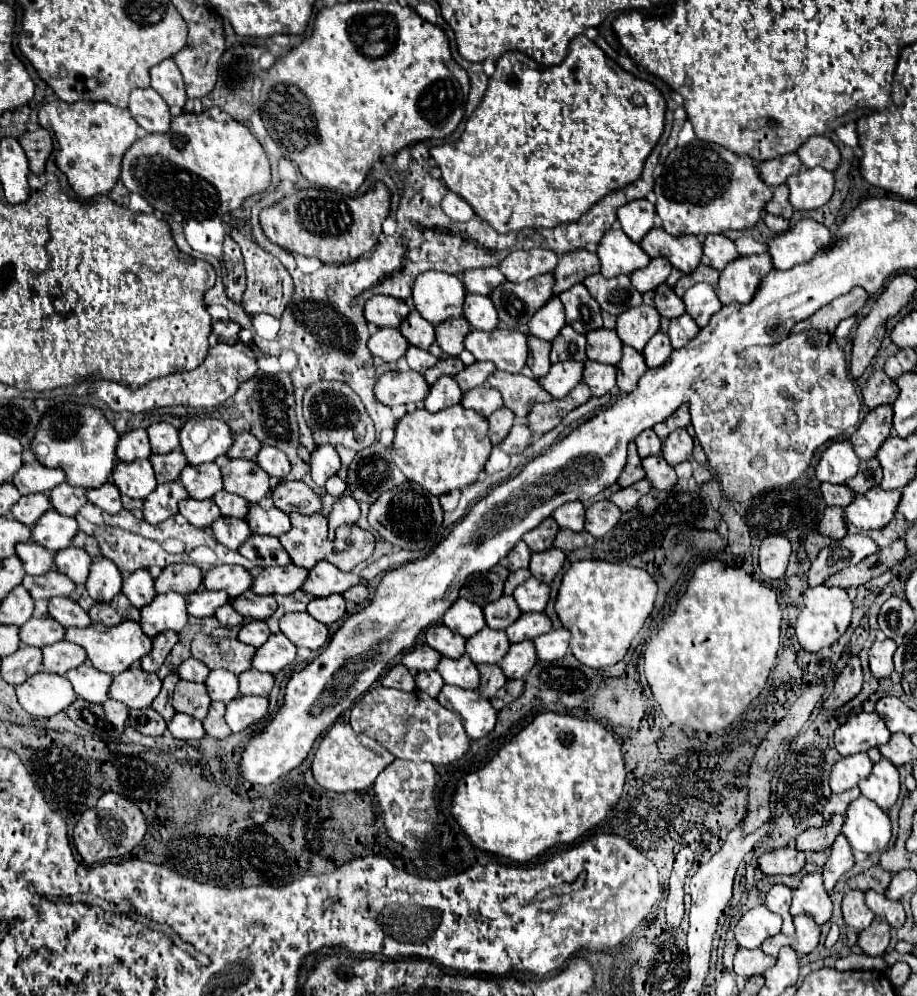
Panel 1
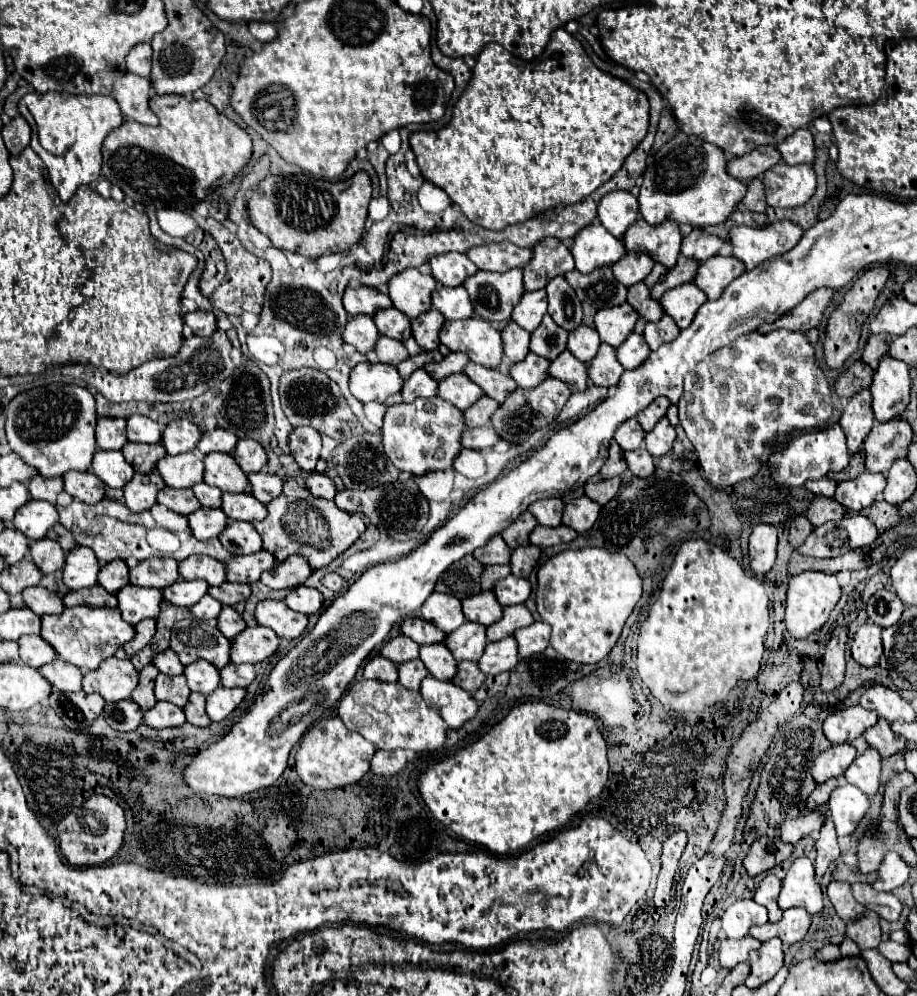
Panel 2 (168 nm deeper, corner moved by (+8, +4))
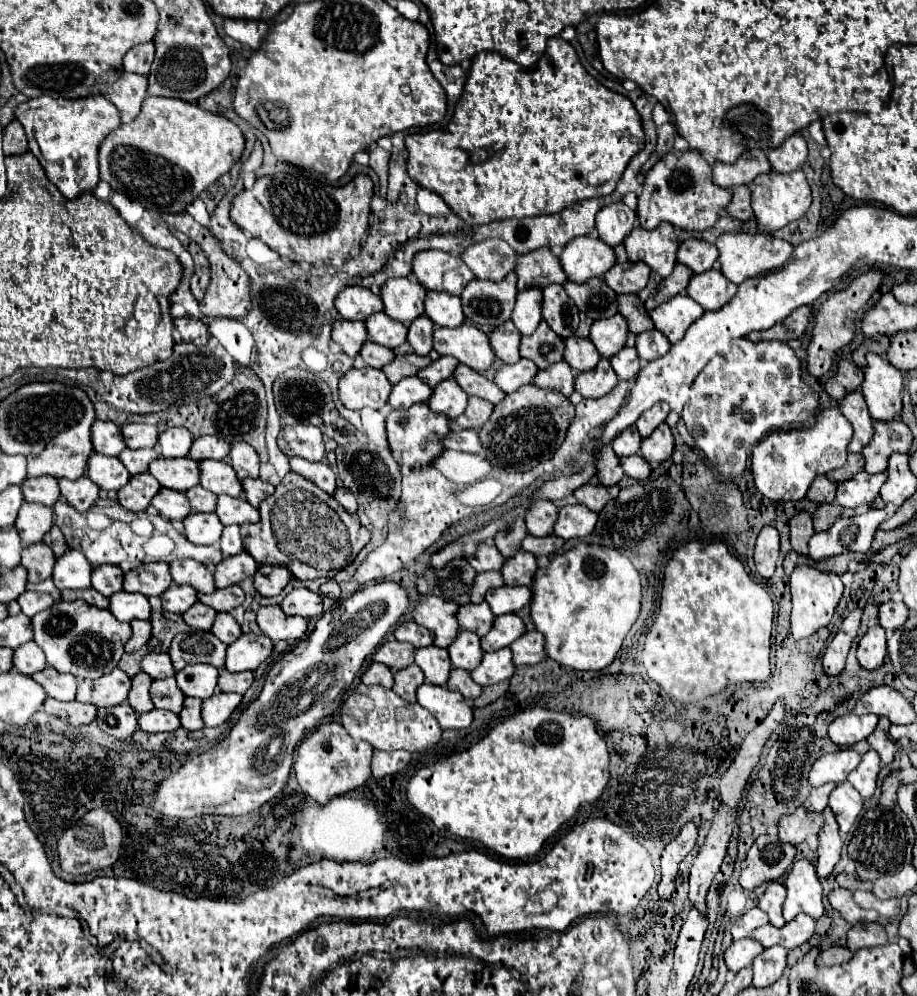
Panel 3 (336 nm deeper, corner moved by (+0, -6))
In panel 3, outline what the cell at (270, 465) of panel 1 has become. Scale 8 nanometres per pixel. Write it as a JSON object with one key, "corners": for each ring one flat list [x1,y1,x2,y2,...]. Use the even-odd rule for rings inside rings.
{"corners":[[235,443,229,453,229,459,239,479,259,477,259,455,247,443]]}

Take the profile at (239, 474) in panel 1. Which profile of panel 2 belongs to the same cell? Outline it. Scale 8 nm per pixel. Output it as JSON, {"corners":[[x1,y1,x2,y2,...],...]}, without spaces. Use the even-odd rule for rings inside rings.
{"corners":[[209,453,205,457,203,481,229,493,243,493,249,485,247,475,229,453]]}

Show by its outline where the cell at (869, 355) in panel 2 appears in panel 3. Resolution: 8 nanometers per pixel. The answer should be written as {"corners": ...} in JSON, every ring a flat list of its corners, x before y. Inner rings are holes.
{"corners":[[877,335,877,337,867,337,855,351,853,351,853,359,857,365,865,367,865,355,871,351,871,353,877,353,877,355,885,355,887,349,891,345,891,339,889,337,883,337,883,335]]}

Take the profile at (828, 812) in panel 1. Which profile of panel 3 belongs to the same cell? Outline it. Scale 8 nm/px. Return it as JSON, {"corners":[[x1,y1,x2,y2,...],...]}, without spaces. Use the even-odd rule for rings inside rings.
{"corners":[[827,783,823,787,817,787,811,791,811,795,805,801,805,809,815,811,815,813,823,813,823,809,829,805,829,795,833,791,835,783]]}

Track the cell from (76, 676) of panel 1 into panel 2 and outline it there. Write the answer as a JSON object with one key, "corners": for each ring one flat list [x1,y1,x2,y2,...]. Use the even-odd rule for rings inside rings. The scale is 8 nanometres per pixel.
{"corners":[[55,659,43,667,39,667,39,673,53,685,53,689,69,693,69,691,81,691,81,671,75,665,69,665,61,659]]}

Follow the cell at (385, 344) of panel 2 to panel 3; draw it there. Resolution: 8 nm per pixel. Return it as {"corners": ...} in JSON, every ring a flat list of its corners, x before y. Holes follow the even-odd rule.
{"corners":[[367,341,361,349,361,357,363,361,369,365,369,367,375,367,375,369,381,369,383,365,389,365,393,359,395,359,395,351,389,349,389,347,381,347,379,343,373,343,373,341]]}

